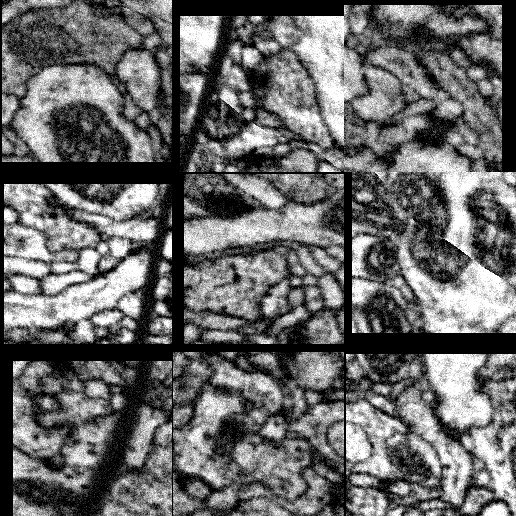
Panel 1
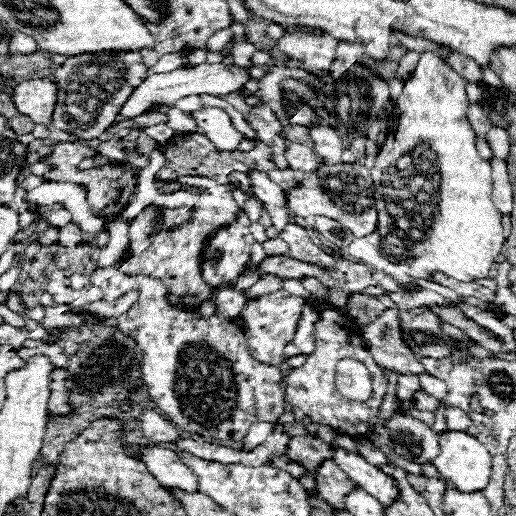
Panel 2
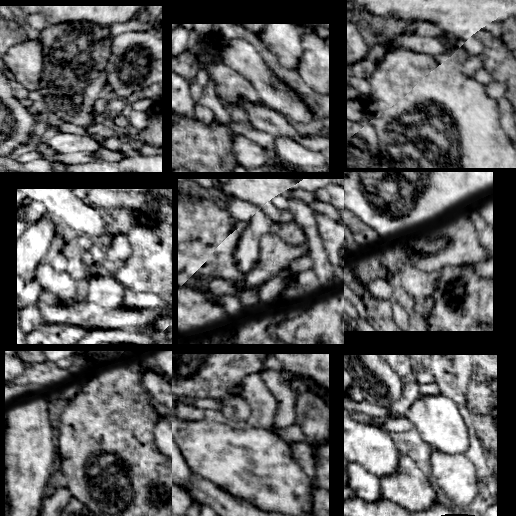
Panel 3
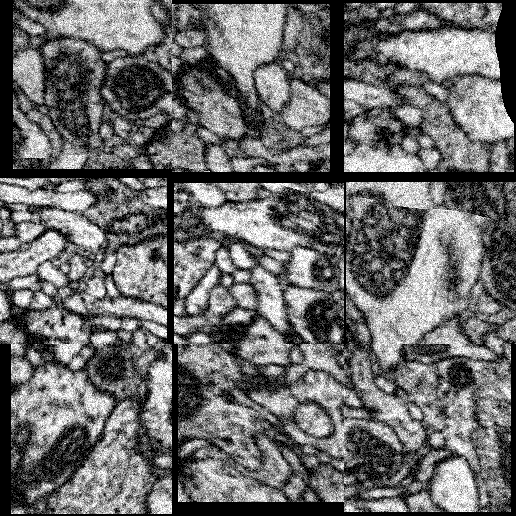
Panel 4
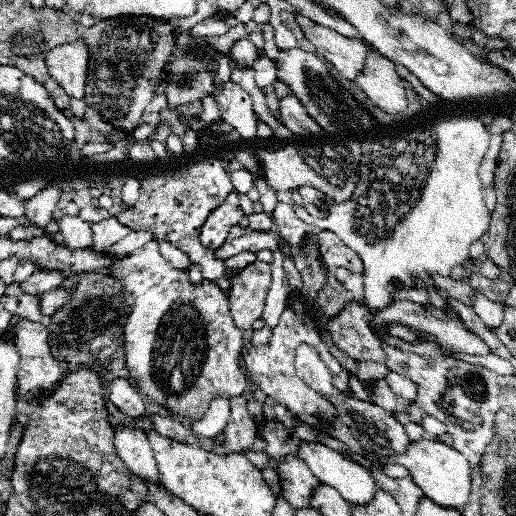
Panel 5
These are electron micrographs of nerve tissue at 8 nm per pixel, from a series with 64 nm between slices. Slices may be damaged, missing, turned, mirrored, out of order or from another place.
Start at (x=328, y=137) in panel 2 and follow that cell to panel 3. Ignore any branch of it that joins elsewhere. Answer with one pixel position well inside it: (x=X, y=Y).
(x=290, y=150)

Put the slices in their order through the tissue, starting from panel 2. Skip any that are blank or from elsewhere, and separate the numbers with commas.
2, 5, 3, 4, 1

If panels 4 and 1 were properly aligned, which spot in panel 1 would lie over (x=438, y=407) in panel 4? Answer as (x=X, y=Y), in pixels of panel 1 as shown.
(x=493, y=438)

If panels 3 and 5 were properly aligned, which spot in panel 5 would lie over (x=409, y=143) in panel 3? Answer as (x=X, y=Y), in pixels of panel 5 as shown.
(x=384, y=165)

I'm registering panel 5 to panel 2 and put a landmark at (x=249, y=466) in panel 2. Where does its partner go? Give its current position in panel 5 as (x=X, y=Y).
(x=207, y=451)

